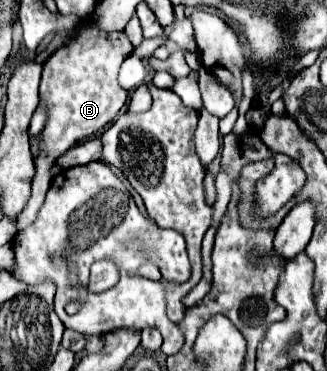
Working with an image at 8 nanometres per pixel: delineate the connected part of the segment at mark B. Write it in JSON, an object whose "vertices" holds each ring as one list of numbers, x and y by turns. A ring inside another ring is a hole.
{"vertices":[[86,20,76,26,74,36,64,48,58,48,46,62,40,82,40,98,48,108,48,122,40,134,38,156,34,158,36,174,32,180,32,194,26,202,26,208,18,216,18,228,26,228,36,218,38,208,44,202,44,196,52,182,52,166,58,156,62,156,76,142,96,136,104,130,122,106,128,100,128,92,118,84,118,72,122,62,132,56,134,46,128,40,126,32,106,32,94,24,94,20]]}

